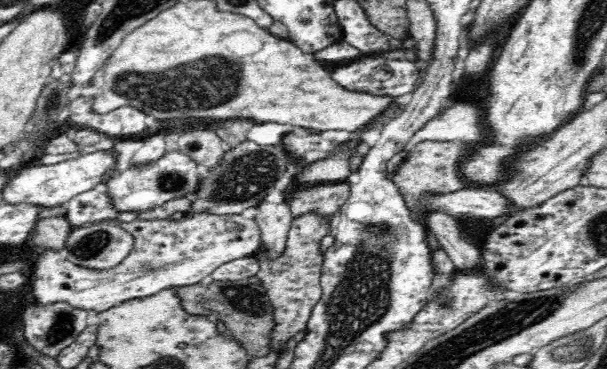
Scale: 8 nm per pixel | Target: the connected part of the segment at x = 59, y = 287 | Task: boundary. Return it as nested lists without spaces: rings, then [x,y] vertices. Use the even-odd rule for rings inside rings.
[[[96,189],[73,197],[66,202],[66,207],[65,217],[73,228],[111,223],[133,236],[133,248],[117,266],[105,270],[77,266],[66,259],[64,252],[39,251],[31,282],[39,305],[65,302],[77,309],[99,314],[134,298],[145,298],[165,289],[197,285],[201,278],[211,274],[216,281],[232,283],[256,276],[260,269],[254,256],[262,248],[261,229],[255,219],[245,219],[241,214],[219,215],[191,210],[168,219],[123,222],[110,195]]]

